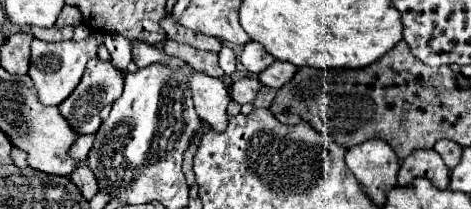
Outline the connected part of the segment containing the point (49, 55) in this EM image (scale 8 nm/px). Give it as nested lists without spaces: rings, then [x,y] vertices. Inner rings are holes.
[[[98,31],[90,34],[88,38],[84,38],[82,42],[68,40],[68,42],[48,44],[48,42],[42,42],[36,38],[32,40],[32,58],[30,58],[28,74],[38,90],[38,98],[42,104],[58,106],[72,94],[72,90],[78,86],[78,82],[84,74],[86,62],[97,55],[98,44],[104,44],[104,35]]]

